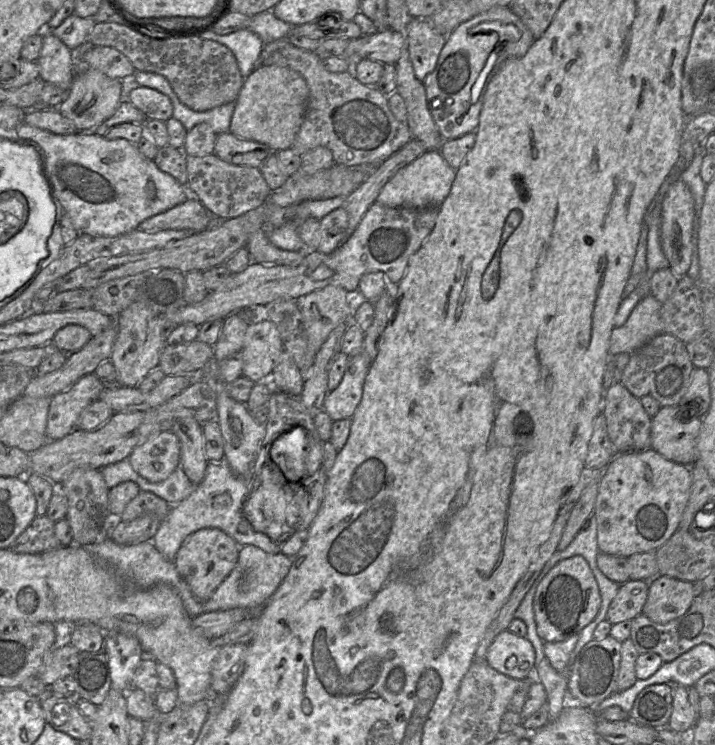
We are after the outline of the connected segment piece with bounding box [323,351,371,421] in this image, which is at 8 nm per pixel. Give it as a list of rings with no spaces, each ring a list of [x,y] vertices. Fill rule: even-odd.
[[[363,351],[350,356],[341,382],[328,392],[324,400],[323,409],[333,421],[353,417],[361,401],[370,366],[371,362]]]

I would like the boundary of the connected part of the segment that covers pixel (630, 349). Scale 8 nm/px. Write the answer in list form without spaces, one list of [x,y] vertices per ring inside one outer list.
[[[651,294],[642,298],[626,322],[612,329],[609,340],[610,356],[622,353],[631,354],[656,335],[664,333],[661,309],[662,303]]]

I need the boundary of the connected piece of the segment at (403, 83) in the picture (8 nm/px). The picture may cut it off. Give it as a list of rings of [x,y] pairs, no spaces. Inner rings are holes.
[[[407,50],[396,62],[396,91],[404,99],[412,138],[423,142],[427,150],[439,150],[444,141],[428,108],[425,88],[414,74]]]

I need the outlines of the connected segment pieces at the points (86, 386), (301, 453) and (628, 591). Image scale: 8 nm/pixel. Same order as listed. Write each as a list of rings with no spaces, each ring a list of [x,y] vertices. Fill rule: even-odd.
[[[94,373],[87,374],[67,390],[51,398],[47,426],[47,440],[59,440],[74,429],[81,412],[99,399],[105,388]]]
[[[300,426],[281,434],[271,446],[270,458],[289,481],[307,476],[306,446],[307,433]]]
[[[629,579],[619,584],[617,594],[608,606],[606,620],[615,624],[641,614],[647,597],[648,582]]]

